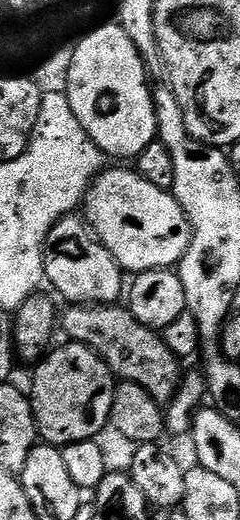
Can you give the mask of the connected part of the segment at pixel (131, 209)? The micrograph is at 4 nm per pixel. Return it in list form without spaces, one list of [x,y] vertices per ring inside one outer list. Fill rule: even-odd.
[[[114,165],[114,168],[103,170],[90,185],[90,192],[84,200],[84,215],[89,219],[94,234],[105,247],[116,257],[123,272],[160,271],[177,268],[178,262],[188,253],[192,241],[192,229],[184,209],[176,201],[173,193],[164,189],[156,189],[152,181],[148,181],[137,170],[130,171],[126,165]]]

